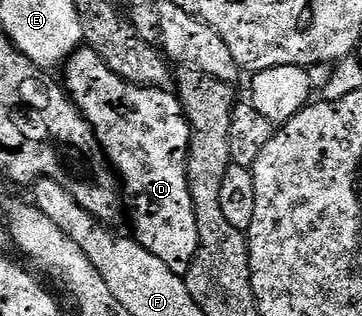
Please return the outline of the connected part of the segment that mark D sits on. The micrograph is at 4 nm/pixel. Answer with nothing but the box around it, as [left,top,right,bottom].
[63,46,199,272]

